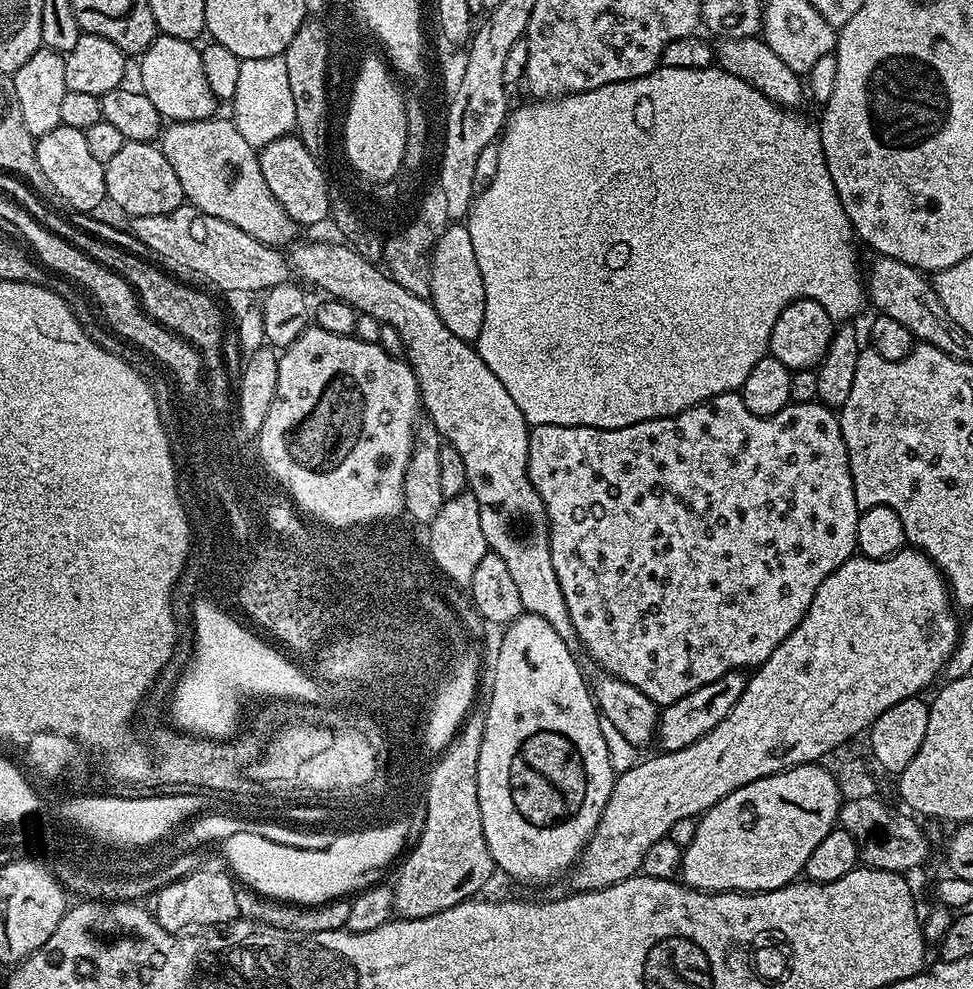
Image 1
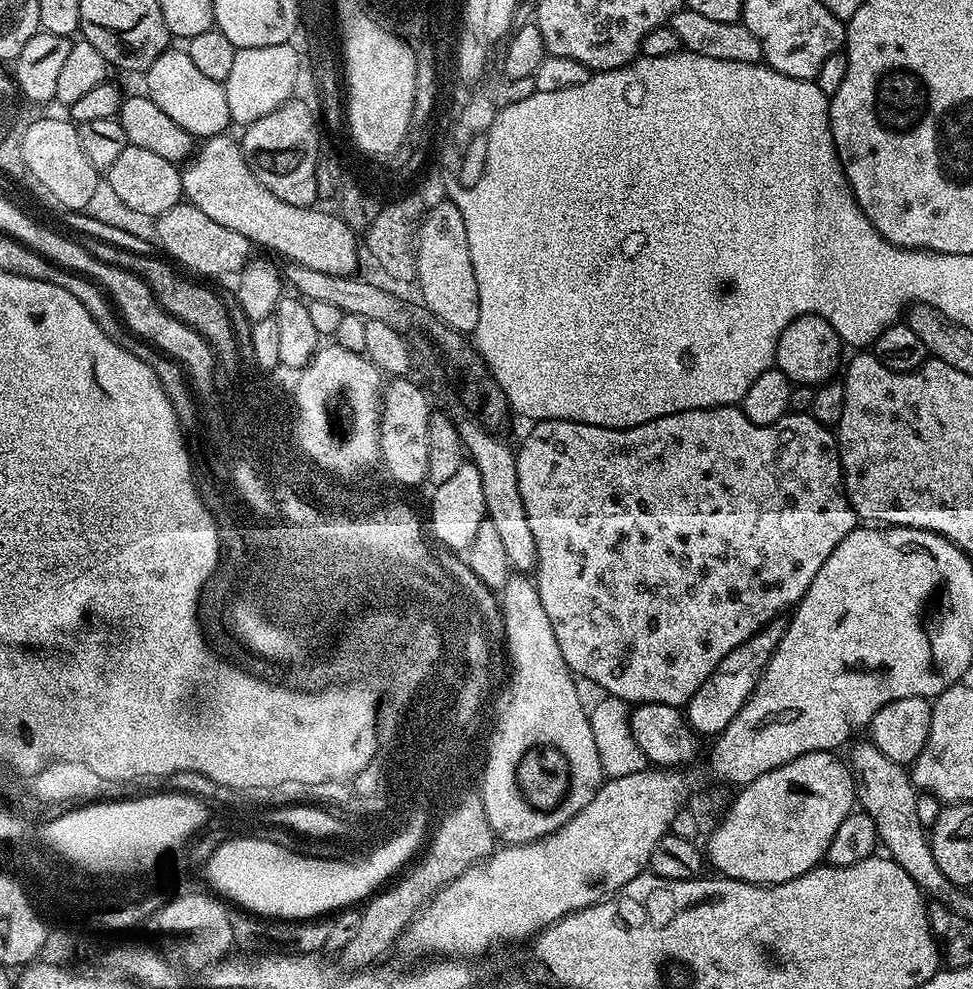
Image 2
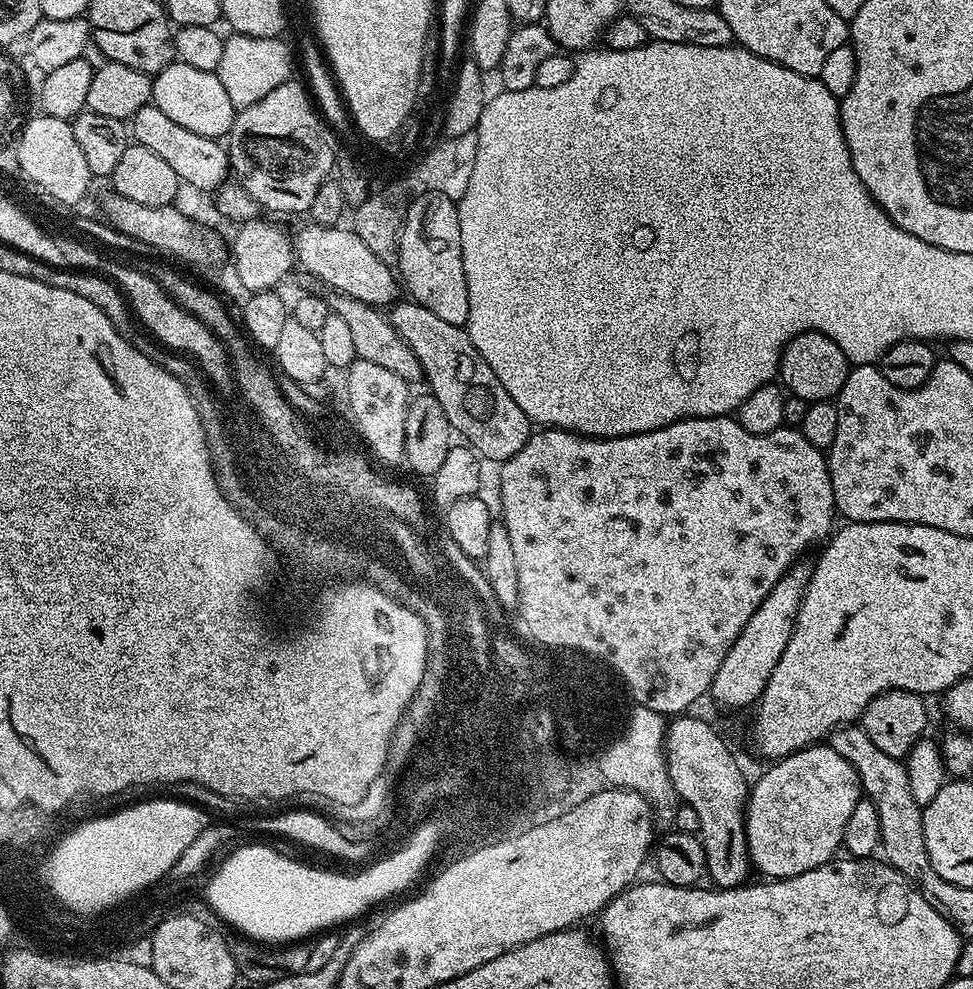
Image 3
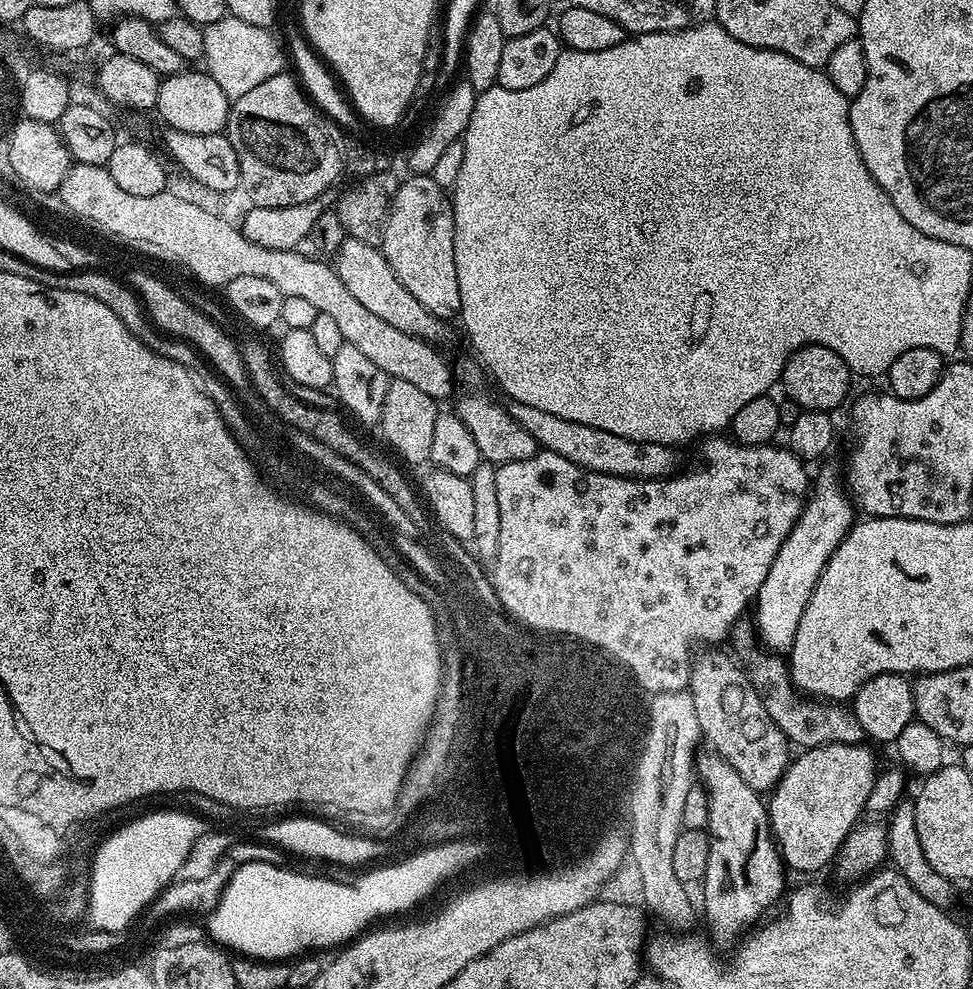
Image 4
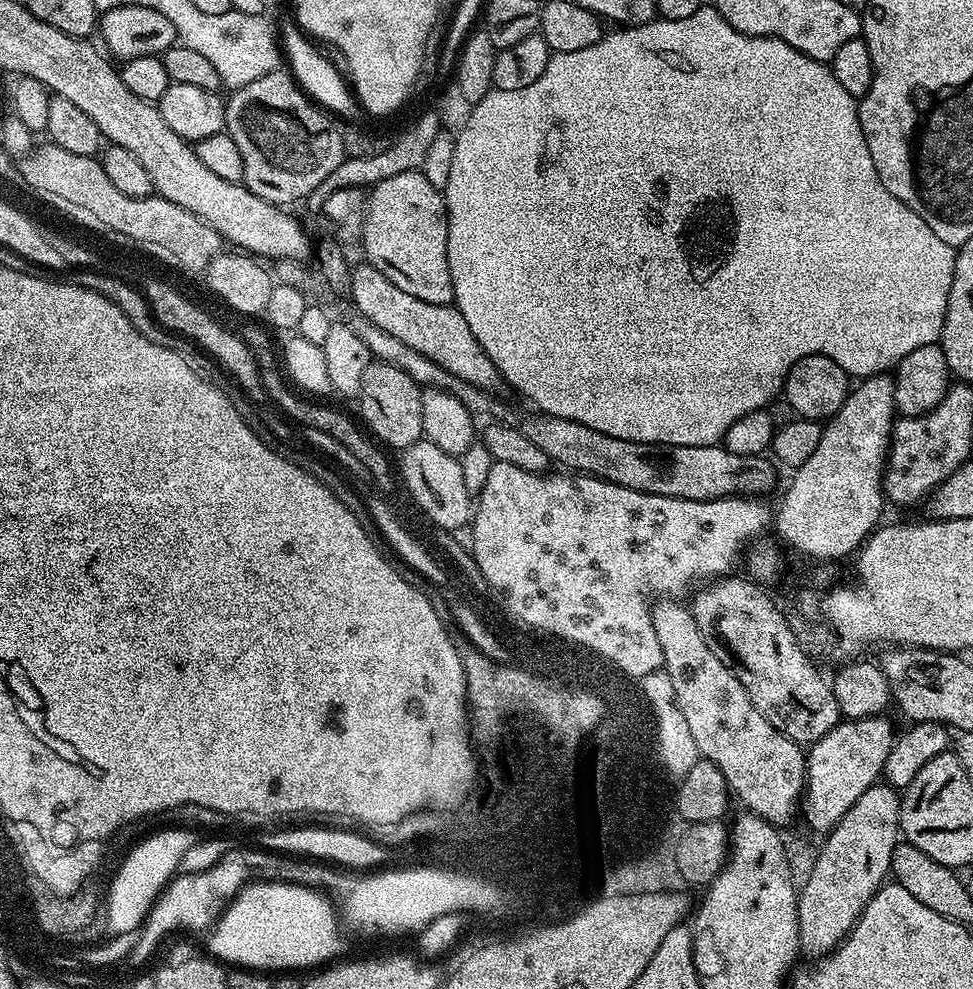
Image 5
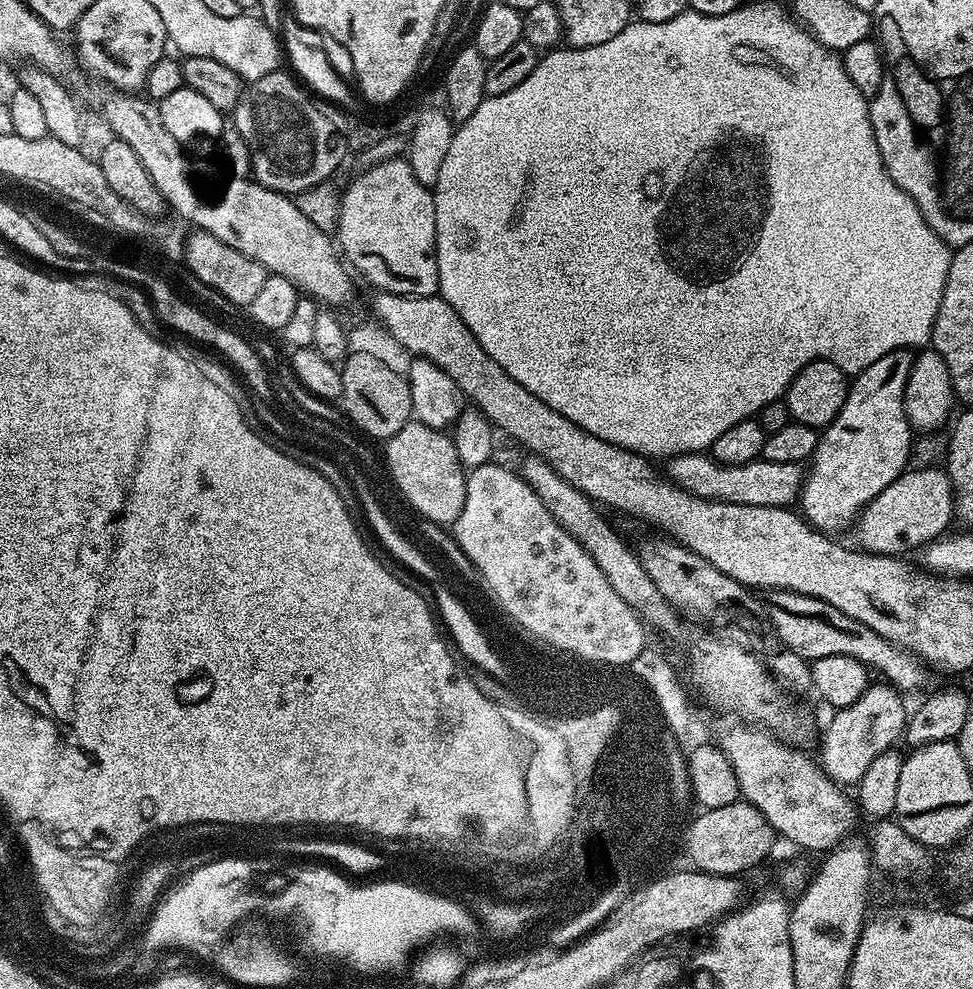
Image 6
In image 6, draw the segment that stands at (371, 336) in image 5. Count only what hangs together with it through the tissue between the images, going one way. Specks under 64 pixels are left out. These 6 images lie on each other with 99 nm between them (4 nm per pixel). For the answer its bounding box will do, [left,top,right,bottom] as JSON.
[666,452,806,508]

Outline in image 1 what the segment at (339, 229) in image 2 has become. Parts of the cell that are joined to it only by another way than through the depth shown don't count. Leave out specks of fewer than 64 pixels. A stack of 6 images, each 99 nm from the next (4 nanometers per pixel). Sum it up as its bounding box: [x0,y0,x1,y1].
[158,119,298,245]

